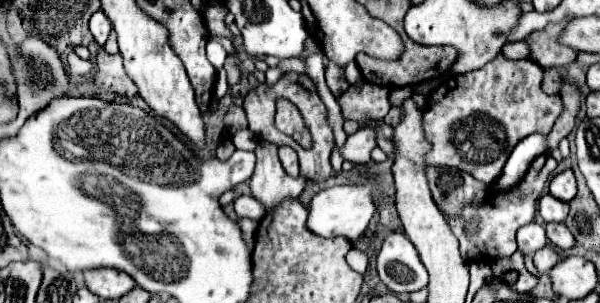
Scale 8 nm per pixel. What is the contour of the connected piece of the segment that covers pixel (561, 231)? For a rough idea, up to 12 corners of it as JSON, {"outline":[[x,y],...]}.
{"outline":[[548,223],[546,237],[560,249],[574,245],[564,223]]}

